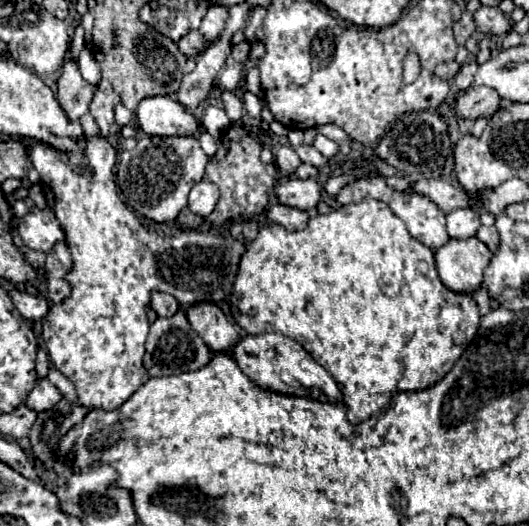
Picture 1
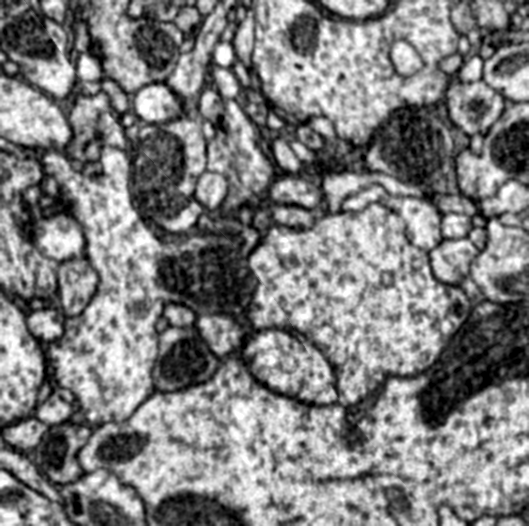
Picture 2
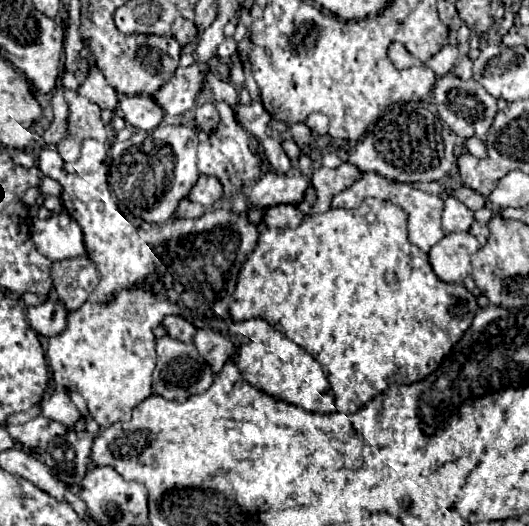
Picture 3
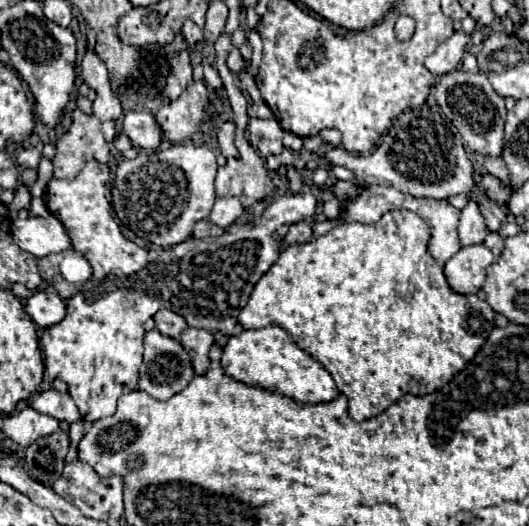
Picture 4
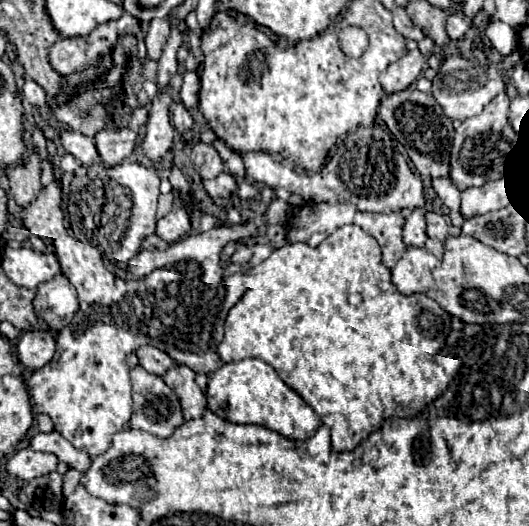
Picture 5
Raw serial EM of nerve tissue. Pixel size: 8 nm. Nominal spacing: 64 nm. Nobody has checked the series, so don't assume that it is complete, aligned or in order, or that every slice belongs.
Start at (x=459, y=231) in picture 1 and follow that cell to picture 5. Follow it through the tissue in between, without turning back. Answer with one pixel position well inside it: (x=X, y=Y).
(x=415, y=233)

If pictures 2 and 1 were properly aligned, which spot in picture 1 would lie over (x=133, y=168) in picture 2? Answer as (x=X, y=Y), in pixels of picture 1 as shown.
(x=116, y=162)

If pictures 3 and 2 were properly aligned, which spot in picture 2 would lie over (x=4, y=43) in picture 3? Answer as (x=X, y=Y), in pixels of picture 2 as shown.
(x=25, y=65)

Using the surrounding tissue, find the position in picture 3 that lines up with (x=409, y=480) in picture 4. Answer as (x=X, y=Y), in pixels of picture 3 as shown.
(x=412, y=491)

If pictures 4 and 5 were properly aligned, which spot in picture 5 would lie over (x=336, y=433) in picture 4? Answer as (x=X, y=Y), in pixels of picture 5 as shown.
(x=320, y=467)

